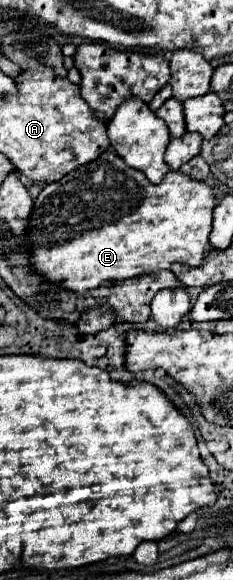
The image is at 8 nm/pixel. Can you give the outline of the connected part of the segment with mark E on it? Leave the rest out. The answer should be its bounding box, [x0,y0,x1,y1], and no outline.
[26,149,216,293]

